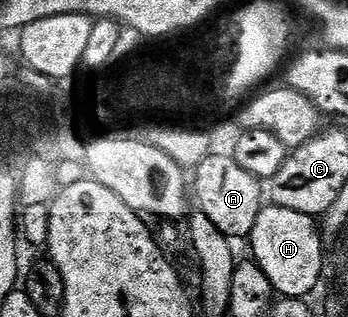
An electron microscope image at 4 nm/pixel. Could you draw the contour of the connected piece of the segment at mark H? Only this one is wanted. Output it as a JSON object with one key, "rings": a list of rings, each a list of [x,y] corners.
{"rings":[[[274,204],[259,210],[249,239],[252,259],[262,267],[274,291],[286,298],[303,298],[323,278],[322,231],[318,221],[307,213]]]}

